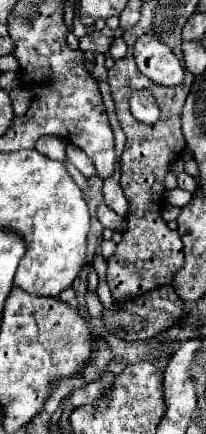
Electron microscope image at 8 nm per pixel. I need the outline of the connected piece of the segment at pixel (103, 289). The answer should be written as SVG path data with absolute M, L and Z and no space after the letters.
M99 279L97 295L99 295L99 299L101 299L101 303L103 303L105 309L111 309L111 307L113 307L113 295L111 295L111 291L109 291L109 285L107 285L103 279Z

